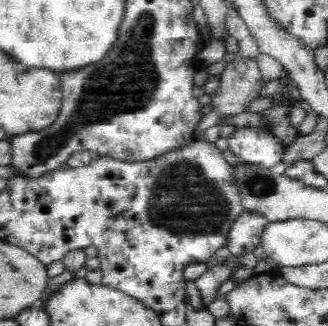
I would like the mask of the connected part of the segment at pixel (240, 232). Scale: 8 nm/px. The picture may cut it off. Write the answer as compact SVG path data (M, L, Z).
M245 209L236 218L228 234L226 246L231 254L234 256L246 254L261 245L261 239L268 224L269 220L264 215Z

